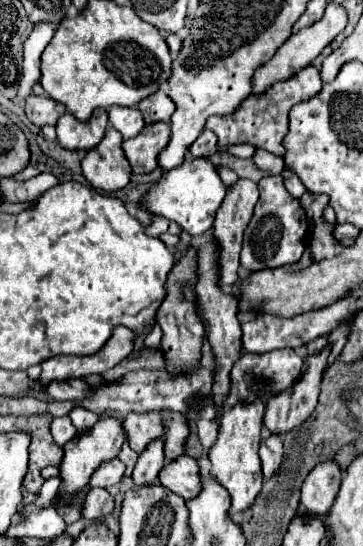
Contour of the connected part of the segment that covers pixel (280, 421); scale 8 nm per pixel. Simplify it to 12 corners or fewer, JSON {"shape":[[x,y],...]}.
{"shape":[[330,344],[308,356],[302,376],[268,400],[264,428],[286,434],[316,408]]}

